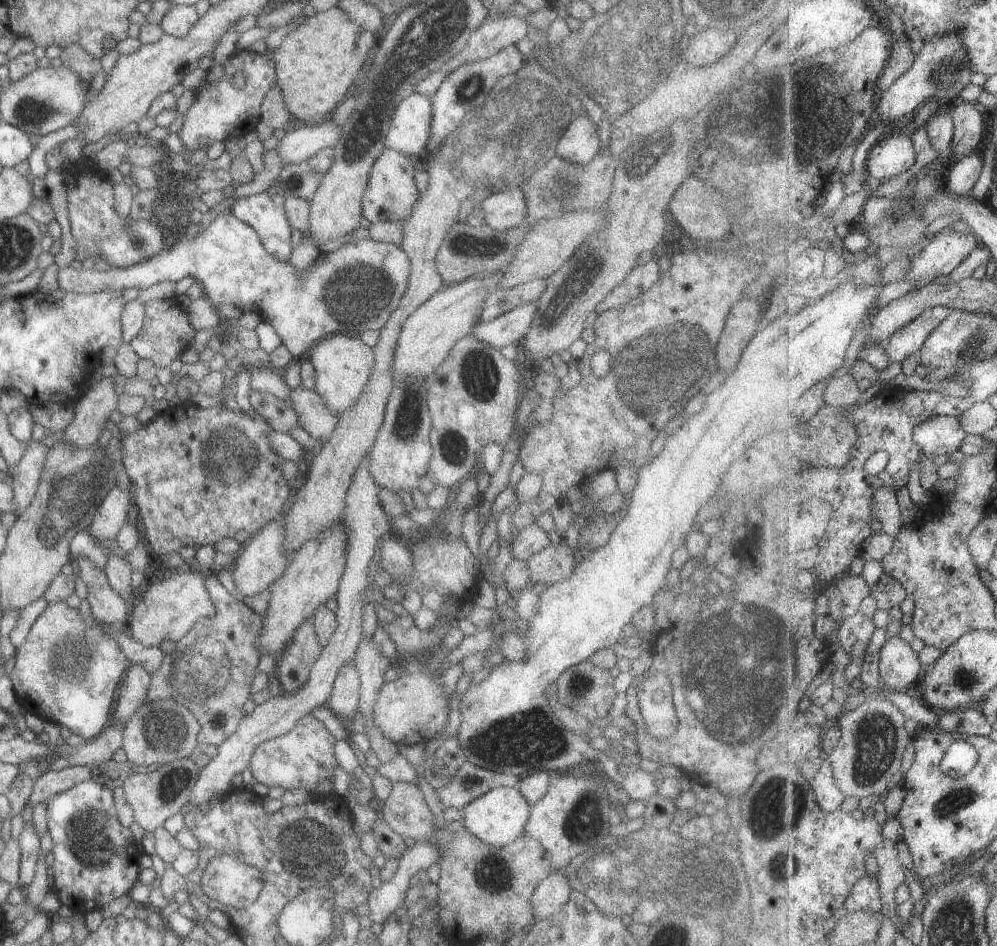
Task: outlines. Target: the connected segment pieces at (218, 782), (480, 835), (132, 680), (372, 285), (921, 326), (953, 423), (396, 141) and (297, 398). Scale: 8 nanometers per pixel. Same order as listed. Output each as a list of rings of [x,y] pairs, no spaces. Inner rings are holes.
[[[367,456],[361,459],[361,462],[357,465],[355,472],[353,473],[351,482],[349,483],[346,495],[344,496],[344,507],[342,510],[341,522],[346,529],[346,547],[344,550],[344,569],[341,573],[336,593],[334,594],[336,600],[336,608],[334,611],[334,617],[336,620],[336,627],[333,634],[329,637],[327,644],[321,648],[320,653],[317,655],[315,662],[311,665],[308,672],[307,680],[305,684],[298,690],[290,693],[280,693],[276,697],[269,697],[265,702],[255,705],[251,714],[244,714],[243,718],[239,721],[237,728],[217,747],[215,756],[209,760],[209,762],[198,770],[198,777],[194,782],[193,788],[189,793],[189,804],[198,806],[201,803],[208,802],[214,797],[222,797],[228,791],[230,791],[230,781],[235,774],[241,773],[244,768],[247,768],[250,756],[252,752],[267,739],[275,738],[279,735],[284,735],[293,725],[307,713],[311,713],[311,710],[325,704],[327,697],[330,695],[333,681],[336,677],[336,672],[345,663],[352,660],[357,645],[362,639],[360,633],[361,619],[362,619],[362,606],[365,604],[365,592],[366,587],[371,583],[371,575],[367,572],[367,566],[369,566],[371,558],[373,556],[373,548],[377,546],[377,540],[389,534],[389,524],[386,514],[381,510],[378,503],[377,491],[380,489],[371,478],[368,471]]]
[[[516,786],[495,787],[468,802],[461,810],[463,816],[460,821],[469,834],[486,845],[502,847],[522,834],[523,825],[527,822],[530,813],[530,806]]]
[[[129,665],[116,688],[110,720],[125,726],[130,716],[146,701],[150,674],[139,665]]]
[[[227,211],[219,216],[215,216],[209,222],[209,225],[202,232],[198,232],[192,237],[183,236],[180,241],[177,241],[175,245],[171,246],[169,249],[161,249],[156,255],[150,256],[146,261],[141,261],[139,263],[133,263],[128,267],[109,267],[103,271],[97,271],[96,269],[75,269],[71,265],[67,265],[61,268],[58,268],[57,271],[57,282],[58,288],[63,289],[64,291],[74,292],[74,293],[96,293],[104,290],[112,291],[123,291],[125,289],[135,288],[136,290],[147,288],[152,284],[163,282],[163,281],[178,281],[183,277],[190,276],[198,283],[201,283],[201,286],[204,290],[205,298],[215,307],[219,307],[223,304],[233,304],[235,307],[245,306],[245,308],[251,306],[252,311],[256,312],[261,318],[261,320],[269,323],[273,330],[276,332],[276,335],[280,338],[281,345],[286,348],[286,351],[291,354],[293,360],[300,360],[304,358],[308,350],[323,337],[328,335],[333,335],[334,333],[341,333],[343,335],[354,335],[359,336],[365,330],[379,330],[389,318],[389,315],[393,312],[394,308],[397,308],[399,299],[404,293],[406,287],[406,280],[410,271],[409,261],[405,256],[405,253],[400,249],[399,245],[394,245],[393,243],[384,243],[381,241],[374,240],[355,240],[351,243],[345,243],[340,248],[333,250],[332,252],[326,252],[321,254],[320,257],[315,260],[309,267],[297,271],[296,268],[293,268],[287,261],[277,260],[274,256],[271,256],[271,253],[268,253],[259,243],[257,234],[245,223],[242,223],[239,219],[236,219],[231,211]]]
[[[947,307],[927,309],[911,324],[905,325],[905,328],[901,328],[889,340],[883,342],[883,347],[888,352],[891,362],[900,363],[909,356],[918,355],[927,337],[933,334],[950,312]]]
[[[937,415],[917,426],[914,436],[926,456],[955,454],[963,446],[968,433],[960,419]]]
[[[411,94],[393,110],[384,136],[384,148],[417,159],[425,150],[431,106],[425,96]]]
[[[295,387],[289,391],[289,398],[298,425],[309,436],[325,442],[335,428],[338,417],[328,411],[323,399],[314,390]]]

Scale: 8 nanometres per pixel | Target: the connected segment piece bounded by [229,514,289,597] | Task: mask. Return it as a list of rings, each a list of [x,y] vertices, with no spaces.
[[[279,514],[271,521],[267,521],[242,545],[229,569],[233,586],[241,596],[250,597],[267,589],[276,578],[283,574],[289,560],[289,558],[285,558],[285,554],[282,552],[283,537],[282,515]]]

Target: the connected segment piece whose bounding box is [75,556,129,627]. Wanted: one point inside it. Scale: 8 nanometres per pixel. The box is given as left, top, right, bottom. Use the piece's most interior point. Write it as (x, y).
(106, 607)

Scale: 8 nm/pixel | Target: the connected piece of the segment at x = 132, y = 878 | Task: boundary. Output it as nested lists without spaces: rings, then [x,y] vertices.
[[[93,780],[80,782],[45,802],[46,832],[53,844],[50,850],[53,854],[53,892],[62,905],[63,913],[80,915],[97,910],[110,900],[126,894],[137,880],[137,863],[142,851],[135,845],[129,829],[117,821],[111,794],[111,789]]]

